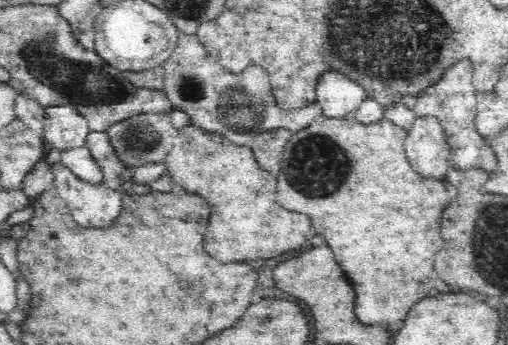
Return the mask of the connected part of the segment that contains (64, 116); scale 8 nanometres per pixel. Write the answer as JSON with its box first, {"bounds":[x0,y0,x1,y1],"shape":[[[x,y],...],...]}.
{"bounds":[43,106,89,149],"shape":[[[68,106],[45,108],[43,135],[56,149],[84,146],[89,131],[88,120],[77,109]]]}

